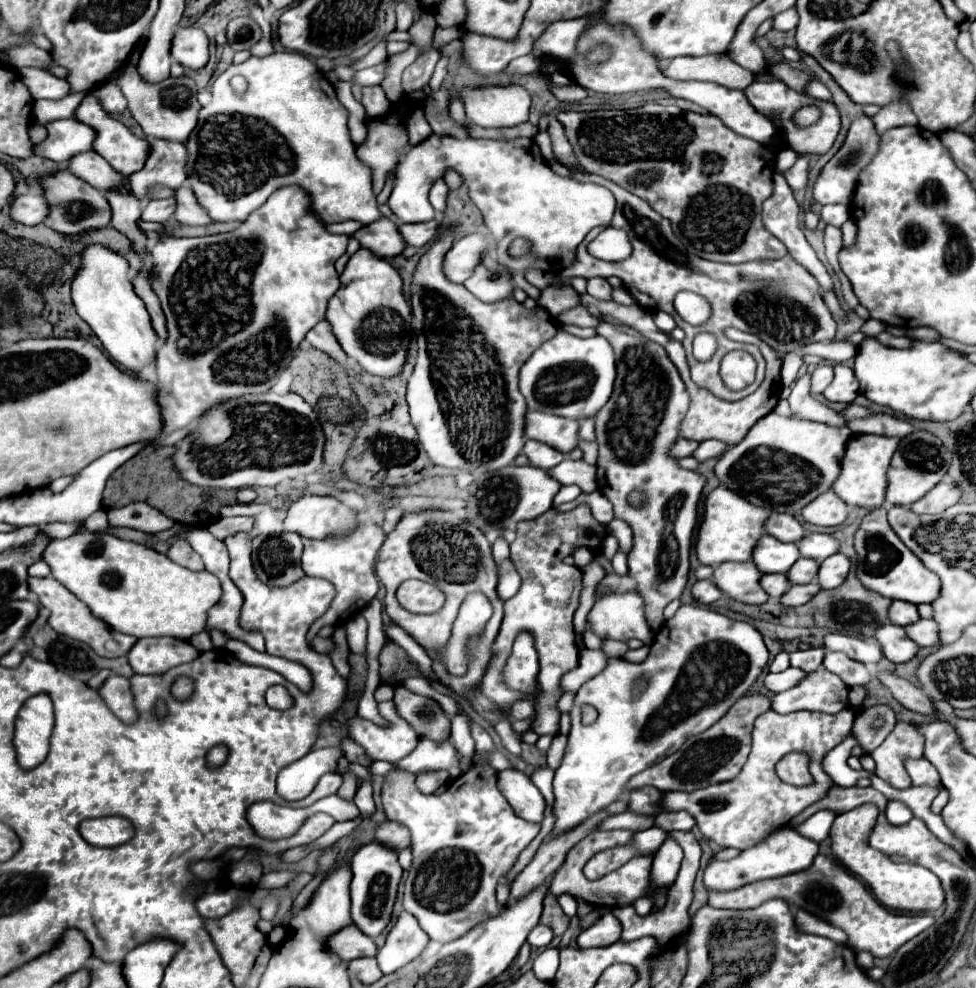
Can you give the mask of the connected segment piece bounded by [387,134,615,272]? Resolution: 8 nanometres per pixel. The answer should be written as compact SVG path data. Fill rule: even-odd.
M431 134L425 142L413 146L397 164L395 168L395 186L389 198L389 208L401 222L427 222L435 218L435 210L429 204L429 190L431 184L443 176L445 168L461 168L461 176L465 184L469 184L469 196L479 206L485 216L485 226L491 230L497 242L497 256L499 262L511 268L513 272L523 272L525 268L539 268L545 272L559 272L561 268L569 266L575 258L575 250L581 240L587 236L591 228L611 224L615 212L615 196L605 186L599 184L583 184L573 178L561 178L551 172L545 158L539 152L539 146L529 138L517 140L479 140L479 138L451 138L451 136L437 136ZM515 238L525 238L531 248L529 254L523 256L509 256L507 248Z

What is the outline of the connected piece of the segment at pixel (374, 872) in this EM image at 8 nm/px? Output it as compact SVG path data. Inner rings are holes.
M369 842L355 852L351 860L351 872L351 918L357 924L357 928L361 928L361 932L375 938L391 920L397 884L403 872L397 862L397 852L389 852L389 848L385 848L383 844Z

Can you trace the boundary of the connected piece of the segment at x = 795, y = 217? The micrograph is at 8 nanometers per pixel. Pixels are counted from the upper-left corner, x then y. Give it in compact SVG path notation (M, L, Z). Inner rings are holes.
M775 174L775 190L773 190L773 194L763 202L763 224L765 224L765 228L767 228L775 238L779 238L779 240L787 246L789 256L793 256L793 258L797 260L797 264L801 264L811 276L817 278L819 286L823 286L823 288L833 288L833 280L829 278L825 266L821 264L821 260L815 256L813 248L811 248L809 242L805 240L805 234L803 234L803 230L801 230L801 226L799 226L799 204L795 202L791 188L789 188L787 180L785 180L781 174Z

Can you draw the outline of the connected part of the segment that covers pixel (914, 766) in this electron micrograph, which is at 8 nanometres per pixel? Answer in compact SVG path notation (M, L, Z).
M909 758L905 760L905 768L913 784L935 786L935 788L941 784L941 776L937 776L937 768L933 768L933 764L929 764L925 758Z

